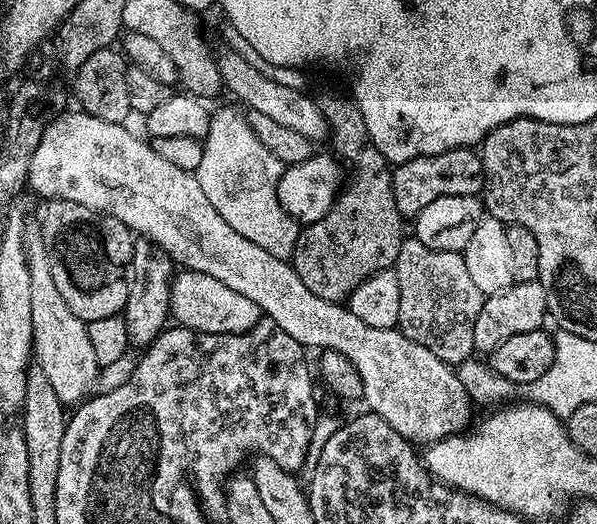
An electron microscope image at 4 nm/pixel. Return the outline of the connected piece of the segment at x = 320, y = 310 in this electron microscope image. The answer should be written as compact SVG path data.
M66 109L54 114L45 124L43 137L39 137L39 145L31 157L28 190L42 195L42 200L45 201L75 201L75 205L87 205L87 209L95 209L101 215L115 217L120 223L127 225L134 236L148 239L161 247L163 253L169 255L178 268L207 273L207 277L215 277L215 281L223 281L223 285L235 289L235 293L255 301L264 318L279 325L283 333L291 333L291 337L295 337L295 341L299 341L302 347L317 347L316 349L321 351L334 351L347 357L347 361L355 365L363 381L364 406L370 412L383 417L384 421L391 425L391 429L395 429L414 444L437 443L450 435L464 432L470 426L469 418L473 415L475 403L470 399L467 389L463 389L463 381L459 381L452 366L441 361L430 349L405 337L398 329L371 329L371 325L359 321L359 317L355 317L355 313L351 313L348 306L315 297L315 293L311 293L311 289L307 289L307 285L299 281L299 273L295 273L292 262L279 260L267 253L266 249L261 249L253 241L240 236L215 211L203 194L194 172L170 165L164 157L155 153L152 142L144 143L127 128L128 126L120 123L99 121L99 117L91 117L80 109Z

